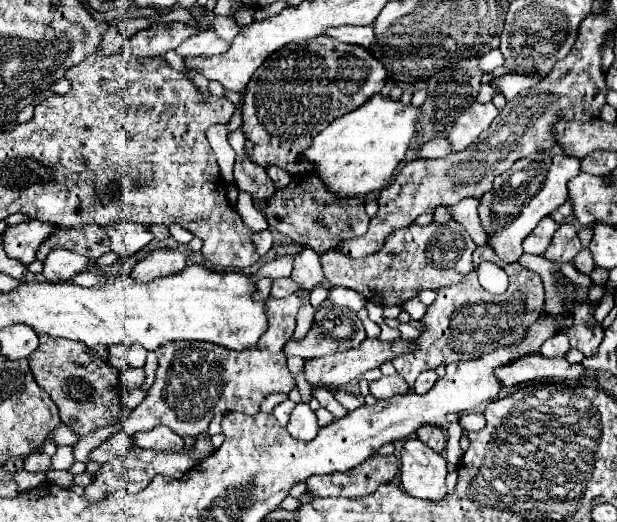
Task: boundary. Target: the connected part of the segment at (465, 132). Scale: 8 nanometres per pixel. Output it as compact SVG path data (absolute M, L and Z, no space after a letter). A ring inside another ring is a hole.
M476 102L470 108L466 108L458 116L452 130L446 132L446 138L452 142L452 150L468 148L480 136L480 132L484 132L490 126L490 122L496 116L498 116L498 108L494 106L494 102L486 102L486 104Z

